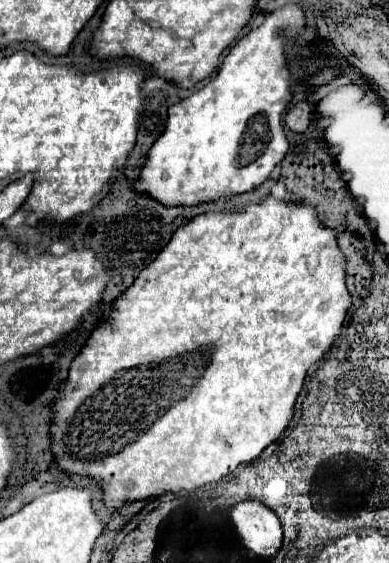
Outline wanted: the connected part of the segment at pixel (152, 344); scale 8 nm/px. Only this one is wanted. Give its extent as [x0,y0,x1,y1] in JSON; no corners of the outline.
[50,195,352,507]

